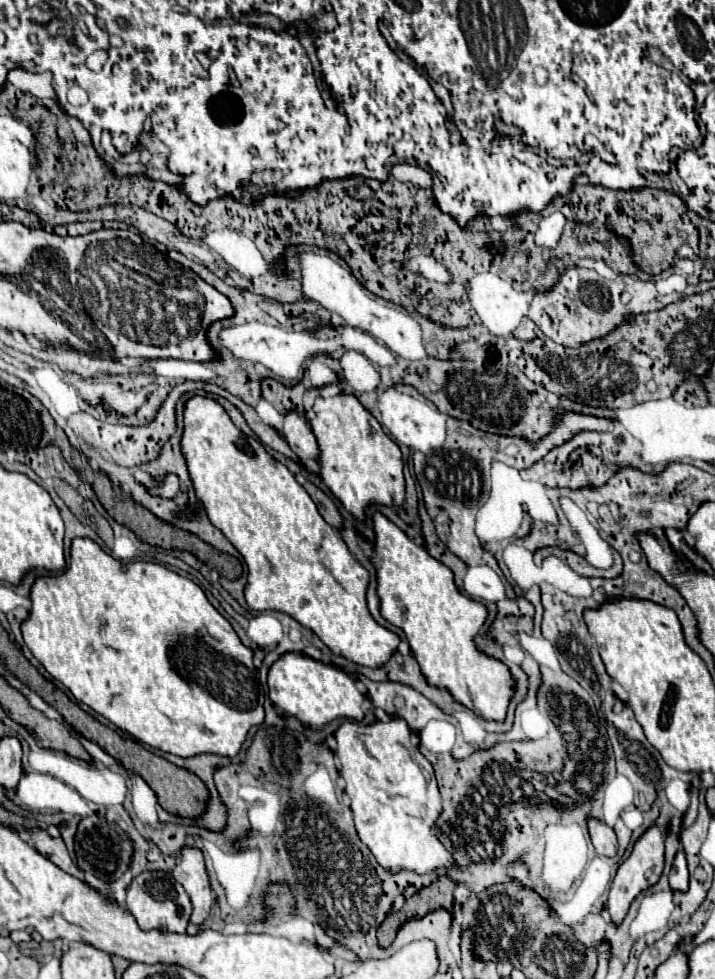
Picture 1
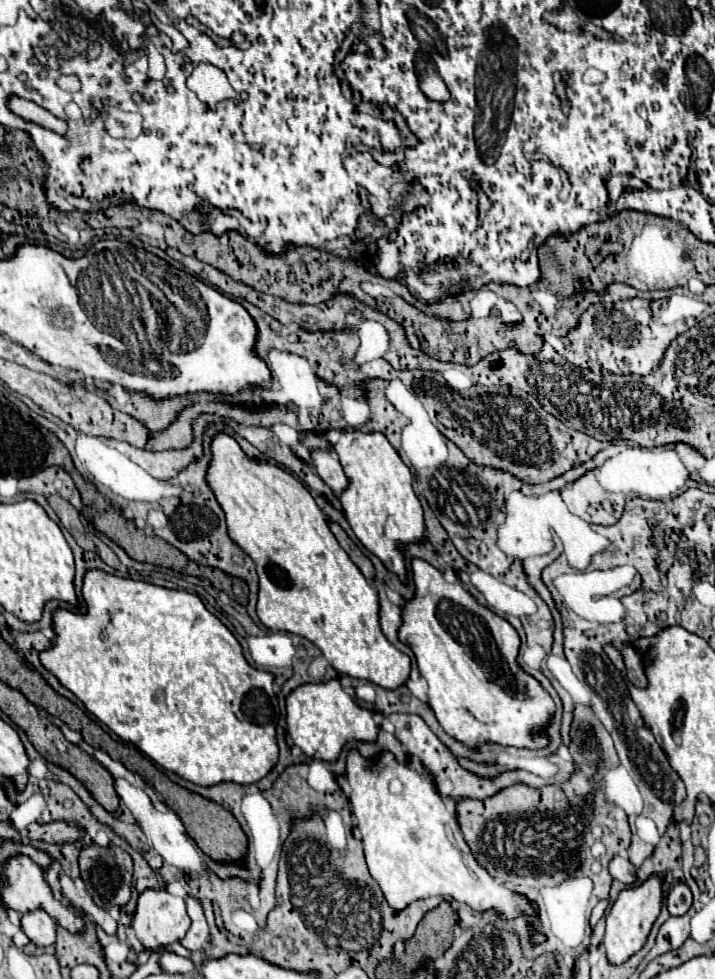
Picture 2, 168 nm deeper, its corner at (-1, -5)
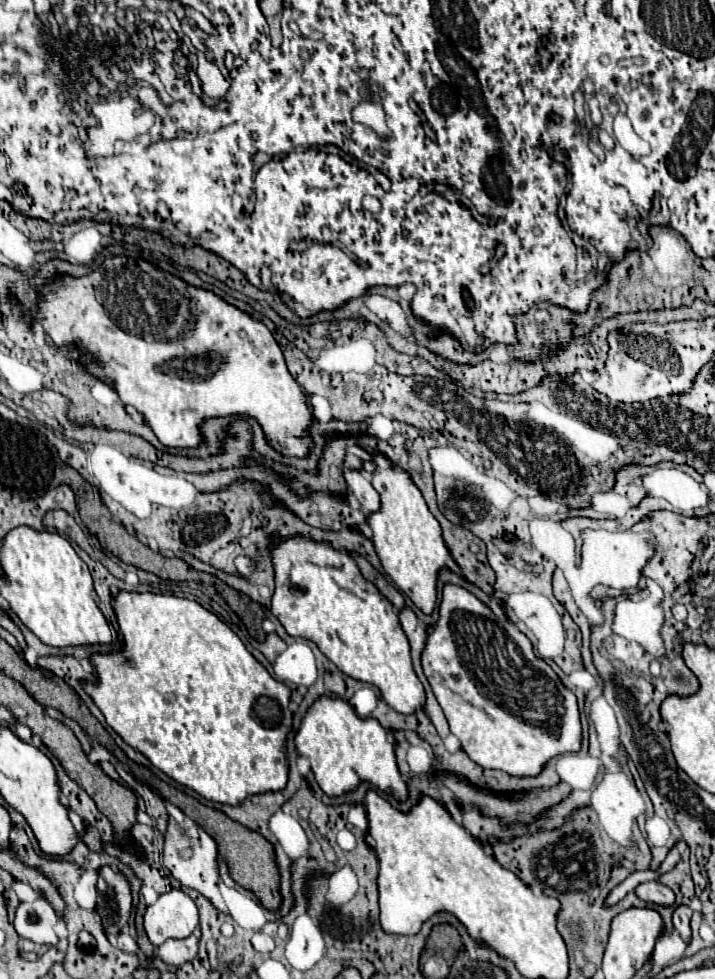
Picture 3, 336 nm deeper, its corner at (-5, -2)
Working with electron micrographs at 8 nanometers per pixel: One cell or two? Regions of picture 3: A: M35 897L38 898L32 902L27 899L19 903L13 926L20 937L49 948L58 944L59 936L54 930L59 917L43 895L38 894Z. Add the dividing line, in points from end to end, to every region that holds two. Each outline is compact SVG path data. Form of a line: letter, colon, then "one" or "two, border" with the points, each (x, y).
A: one

